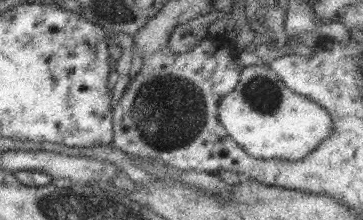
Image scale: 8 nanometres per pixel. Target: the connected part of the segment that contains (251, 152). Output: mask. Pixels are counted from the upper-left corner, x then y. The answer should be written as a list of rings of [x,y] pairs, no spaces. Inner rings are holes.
[[[266,64],[244,66],[240,70],[234,88],[218,102],[216,116],[228,137],[248,156],[262,160],[300,160],[333,134],[328,111],[292,92]]]

